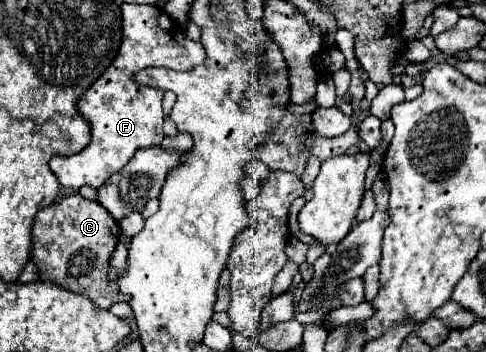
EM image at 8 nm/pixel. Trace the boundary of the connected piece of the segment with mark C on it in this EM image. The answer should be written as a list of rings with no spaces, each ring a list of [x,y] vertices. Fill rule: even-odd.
[[[78,193],[68,195],[62,201],[40,209],[36,215],[32,229],[32,261],[36,263],[42,281],[80,293],[100,309],[110,309],[114,303],[130,301],[128,295],[120,293],[118,283],[108,279],[110,257],[118,245],[118,235],[118,223],[98,201],[88,201]]]

